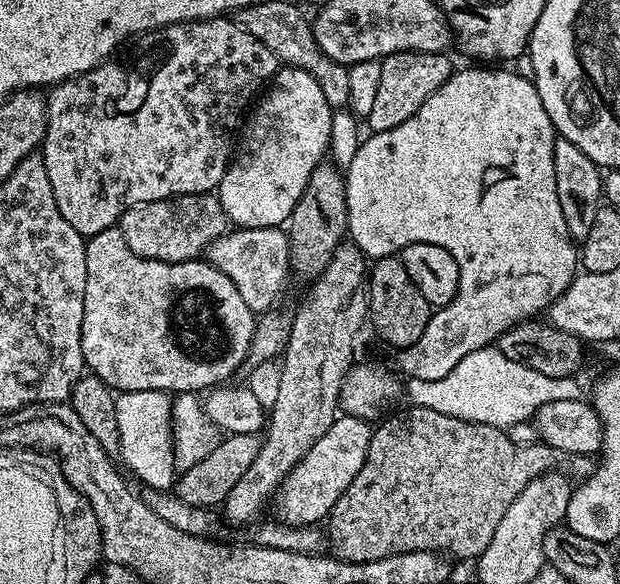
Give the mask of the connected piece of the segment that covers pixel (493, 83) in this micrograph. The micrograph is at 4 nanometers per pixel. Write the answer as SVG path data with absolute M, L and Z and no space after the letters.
M482 68L486 70L462 70L450 75L450 79L404 124L396 124L391 130L380 130L371 133L370 139L359 141L356 156L352 156L350 165L345 167L346 179L346 228L349 241L360 248L367 259L377 260L397 255L408 244L436 244L444 248L456 260L460 272L458 294L441 308L435 309L428 320L428 328L424 328L424 336L416 340L416 344L405 347L398 358L398 366L406 373L407 379L440 380L440 376L448 376L464 356L477 350L485 350L491 344L497 343L498 337L508 328L525 322L533 316L538 316L542 310L549 311L550 305L557 300L572 284L574 275L580 270L580 250L568 228L564 224L564 215L560 212L560 200L556 197L556 171L552 168L552 148L556 131L548 112L544 112L544 104L540 100L538 90L533 81L522 74L513 74L510 68Z

